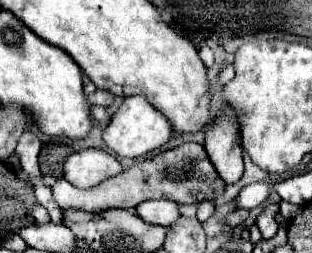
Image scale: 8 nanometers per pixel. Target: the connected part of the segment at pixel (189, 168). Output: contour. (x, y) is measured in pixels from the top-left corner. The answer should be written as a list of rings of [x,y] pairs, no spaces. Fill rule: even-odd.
[[[186,142],[174,150],[160,152],[156,158],[136,162],[122,174],[112,176],[88,190],[76,188],[68,180],[58,180],[52,186],[52,194],[62,210],[74,208],[74,210],[98,212],[110,208],[136,208],[140,202],[160,200],[160,198],[172,200],[176,204],[198,204],[202,200],[214,200],[216,196],[224,194],[224,188],[226,182],[216,174],[204,146],[196,142]]]

